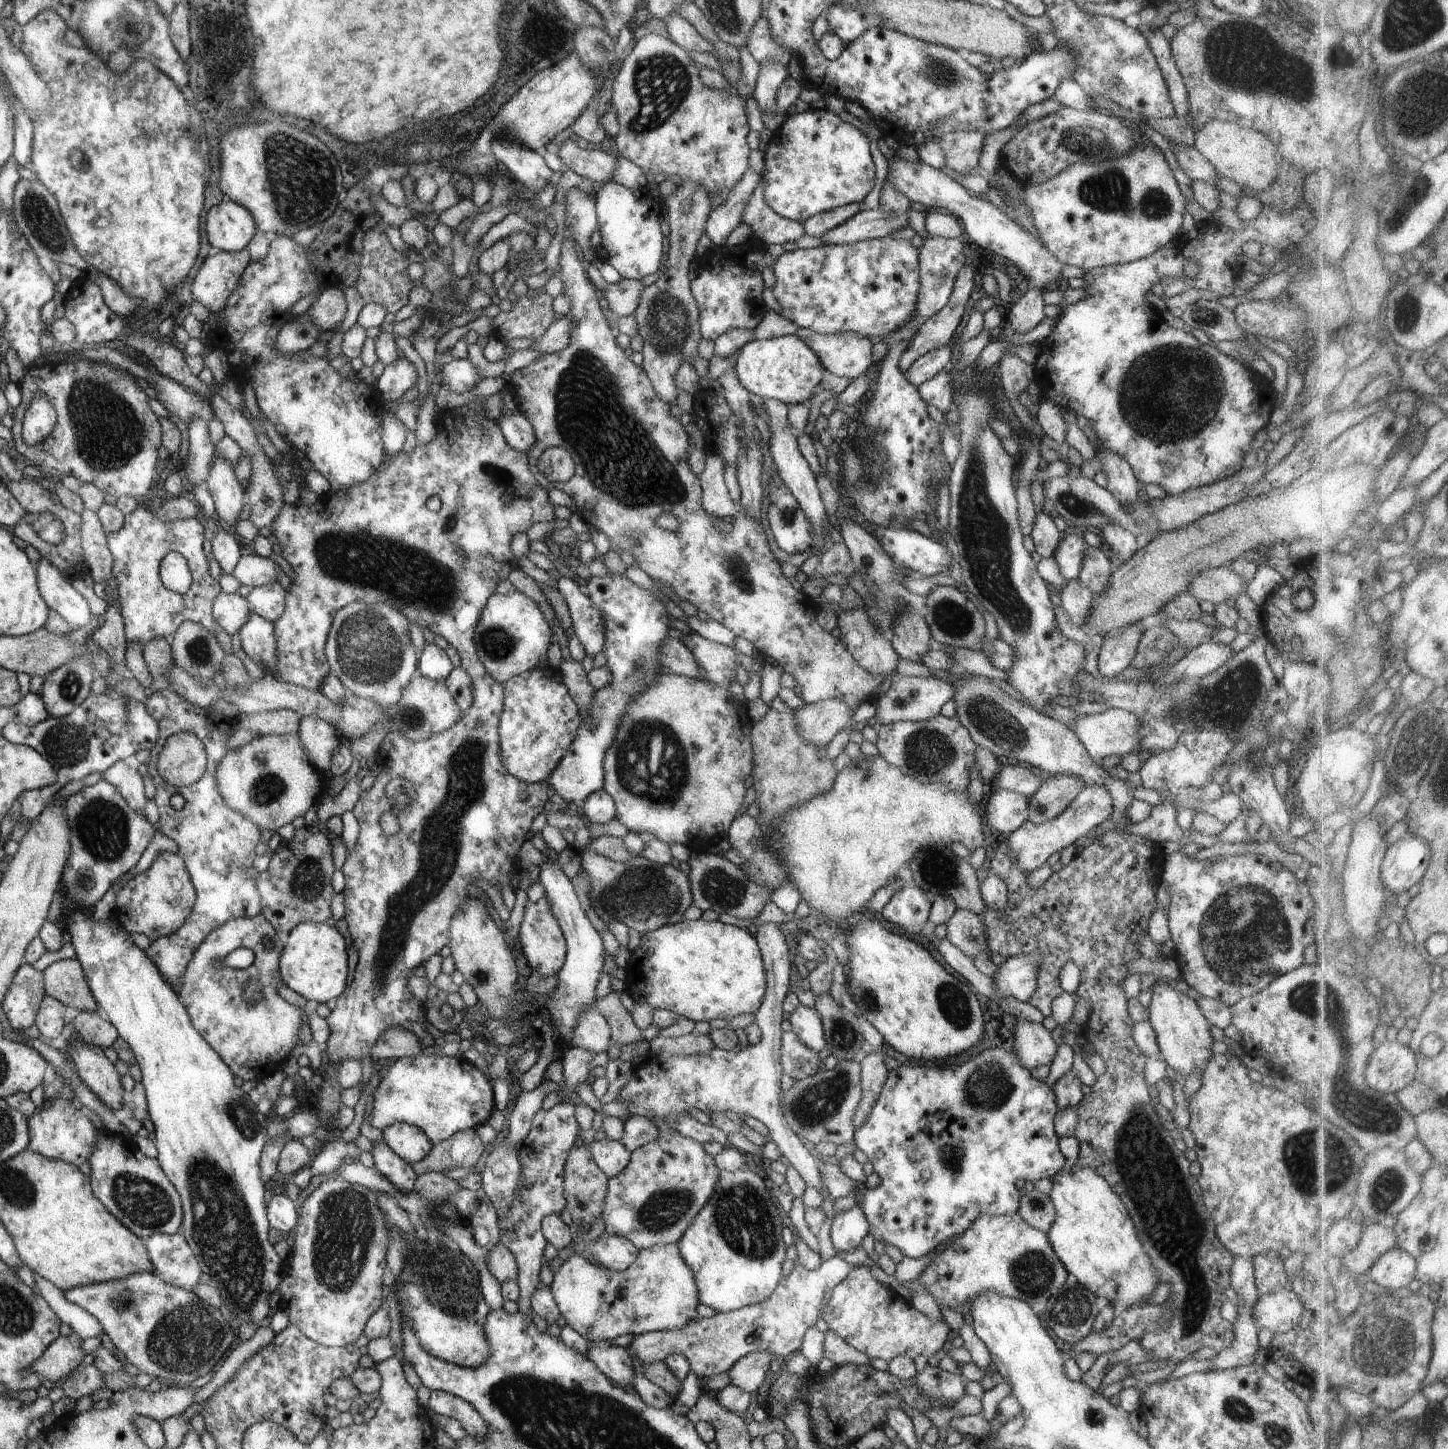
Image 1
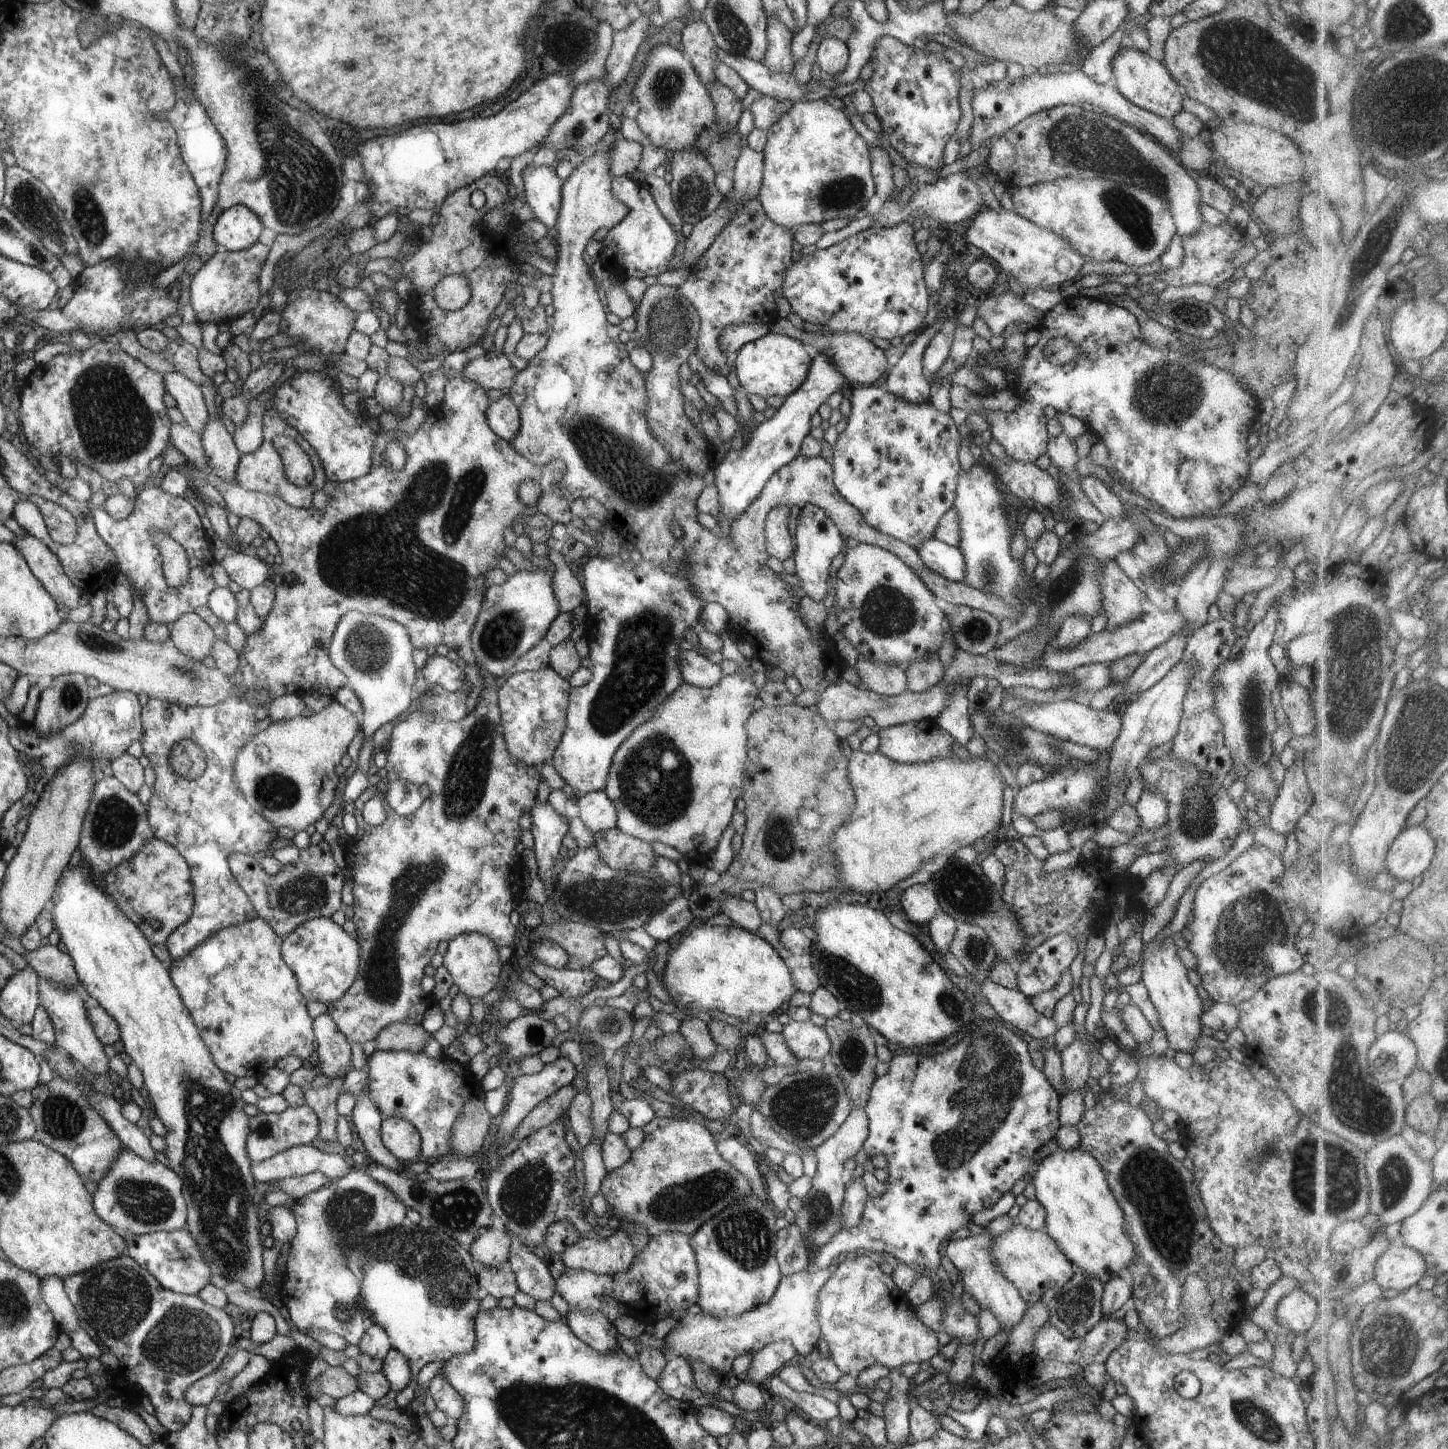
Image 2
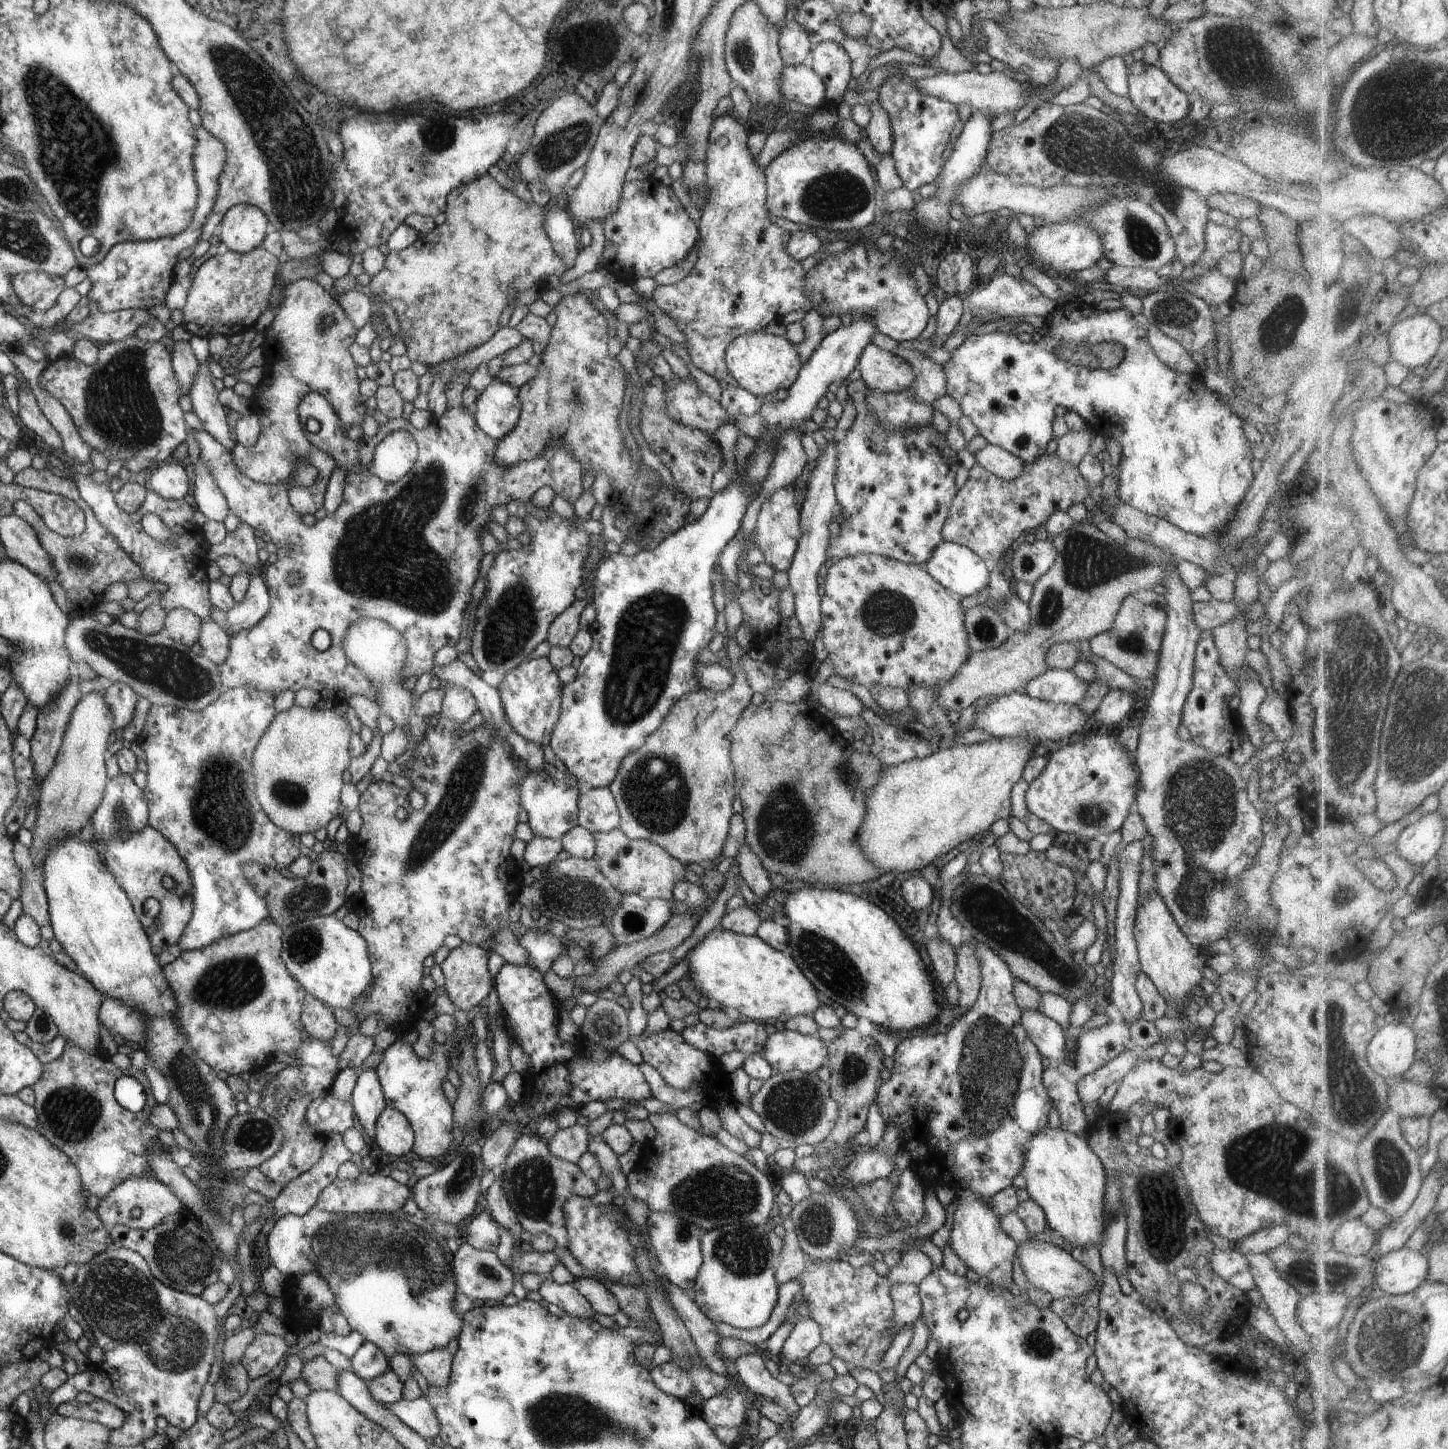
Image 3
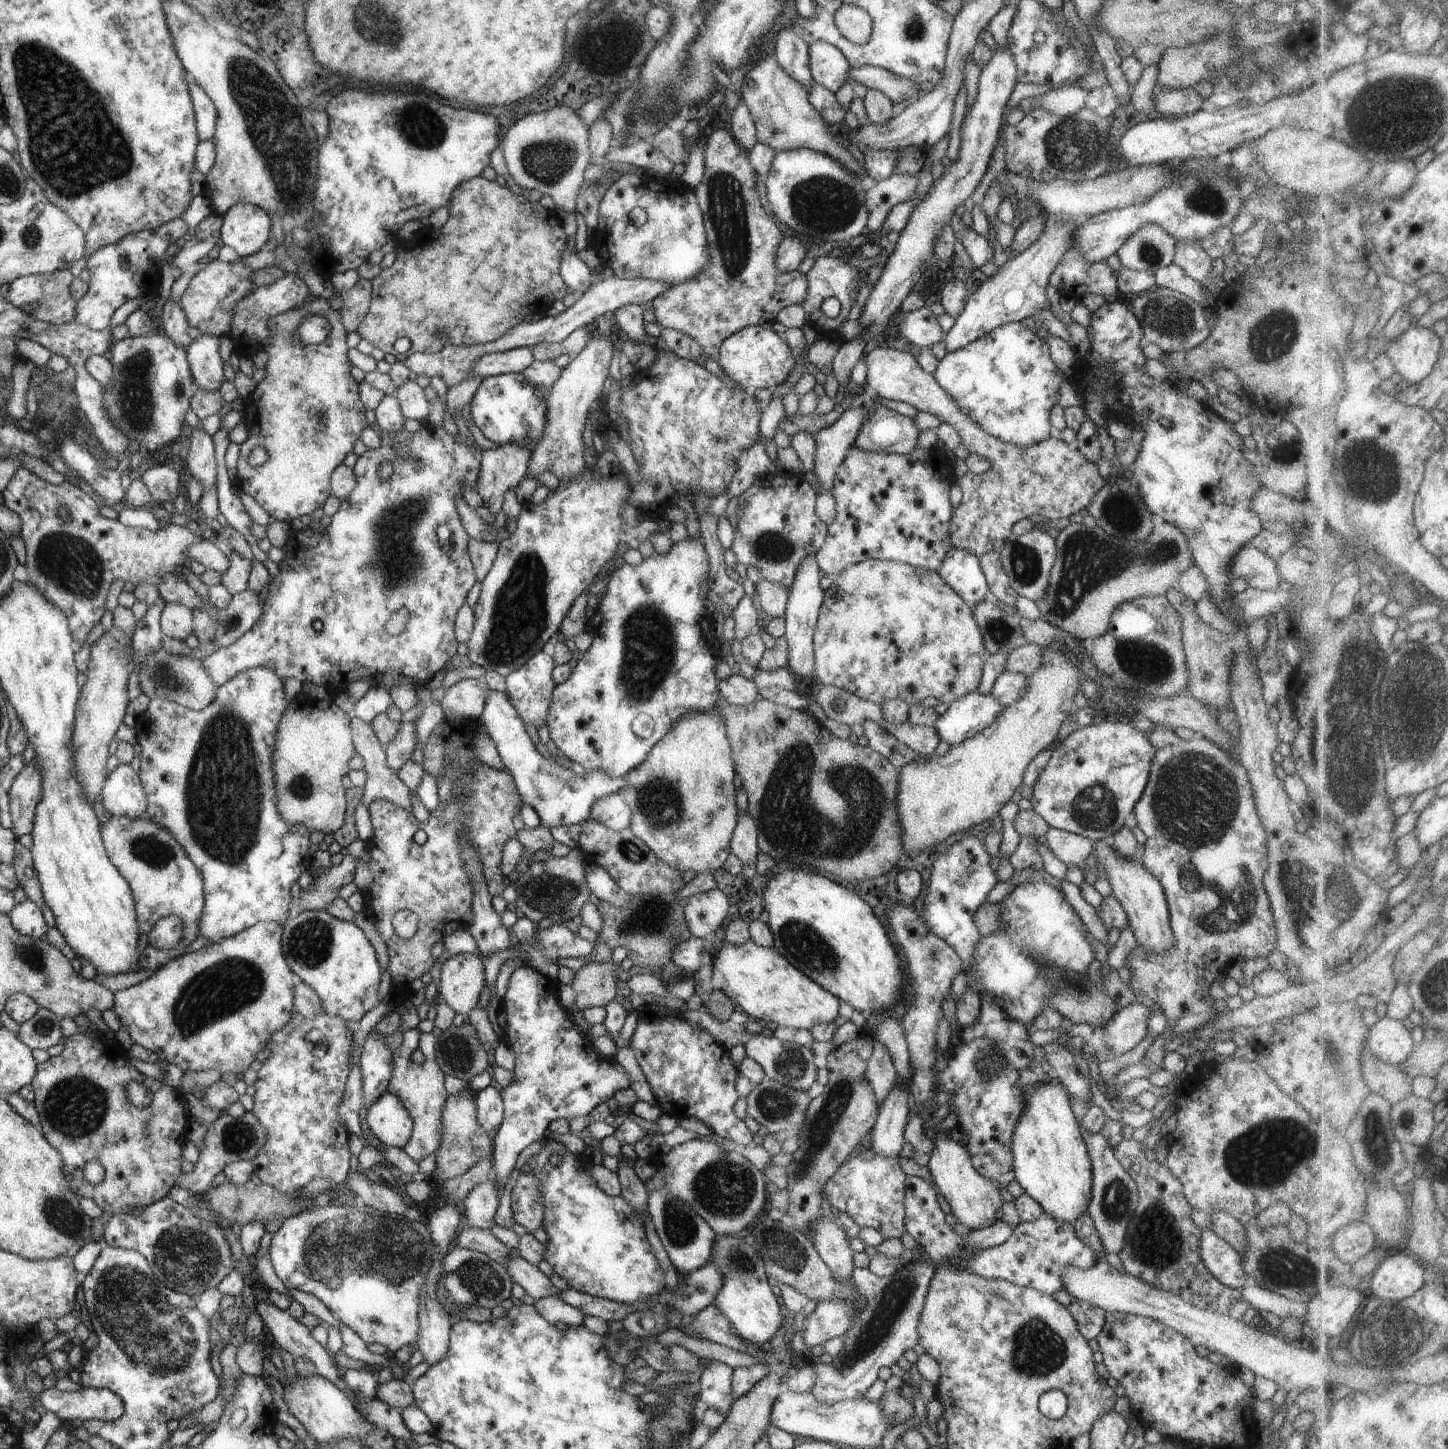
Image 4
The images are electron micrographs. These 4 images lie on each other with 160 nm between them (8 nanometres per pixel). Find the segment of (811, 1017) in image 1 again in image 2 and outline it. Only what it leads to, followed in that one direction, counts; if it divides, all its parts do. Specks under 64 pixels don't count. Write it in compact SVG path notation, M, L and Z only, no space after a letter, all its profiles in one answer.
M790 1019L783 1027L781 1035L786 1039L790 1050L799 1058L820 1058L828 1056L831 1042L824 1027L817 1026L810 1019L795 1021Z

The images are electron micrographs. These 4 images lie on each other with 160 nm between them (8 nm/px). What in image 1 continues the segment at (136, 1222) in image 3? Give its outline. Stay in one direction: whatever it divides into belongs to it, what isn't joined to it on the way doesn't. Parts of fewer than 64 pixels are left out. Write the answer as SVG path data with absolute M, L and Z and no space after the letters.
M106 1128L100 1130L92 1154L89 1163L93 1193L112 1216L142 1240L154 1234L178 1233L183 1220L182 1200L157 1159L142 1154L132 1138L114 1134Z

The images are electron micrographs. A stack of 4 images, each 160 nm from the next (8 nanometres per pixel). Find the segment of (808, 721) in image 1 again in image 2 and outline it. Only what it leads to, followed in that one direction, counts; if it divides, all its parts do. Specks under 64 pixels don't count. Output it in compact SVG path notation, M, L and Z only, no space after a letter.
M845 679L839 680L836 684L830 685L821 695L814 708L825 720L828 728L834 730L835 722L844 720L860 721L871 716L881 729L894 725L901 725L910 721L921 721L922 719L935 718L942 712L947 697L947 685L938 683L931 689L915 693L910 690L901 695L889 697L876 694L874 691L856 687Z

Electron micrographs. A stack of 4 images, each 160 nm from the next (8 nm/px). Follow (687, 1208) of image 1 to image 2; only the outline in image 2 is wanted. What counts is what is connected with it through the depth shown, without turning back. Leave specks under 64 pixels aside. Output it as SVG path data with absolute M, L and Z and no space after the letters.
M655 1116L643 1126L646 1136L642 1144L631 1152L630 1160L620 1168L607 1173L600 1193L608 1203L609 1216L619 1223L632 1223L643 1228L650 1237L660 1233L678 1233L692 1236L716 1212L749 1193L750 1183L726 1162L718 1152L711 1136L712 1125L697 1120L674 1120Z

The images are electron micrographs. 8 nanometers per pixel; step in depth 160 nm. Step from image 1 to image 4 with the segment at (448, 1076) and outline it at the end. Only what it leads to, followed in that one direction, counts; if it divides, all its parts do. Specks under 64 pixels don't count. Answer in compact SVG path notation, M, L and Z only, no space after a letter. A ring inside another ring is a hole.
M420 1028L409 1029L403 1033L402 1044L393 1050L392 1070L387 1090L393 1093L405 1105L413 1119L412 1138L403 1148L415 1161L420 1162L430 1154L435 1154L443 1142L443 1112L445 1110L446 1090L444 1090L444 1073L434 1056L434 1044L437 1038L432 1032ZM413 1047L420 1049L425 1056L422 1064L411 1059Z

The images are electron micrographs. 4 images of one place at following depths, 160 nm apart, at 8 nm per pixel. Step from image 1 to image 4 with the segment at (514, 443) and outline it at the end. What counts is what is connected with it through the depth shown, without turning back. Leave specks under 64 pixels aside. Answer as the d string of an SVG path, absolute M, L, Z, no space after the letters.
M520 373L487 376L471 400L471 418L488 440L498 445L530 443L533 448L543 435L546 424L546 403L534 395L534 385Z

